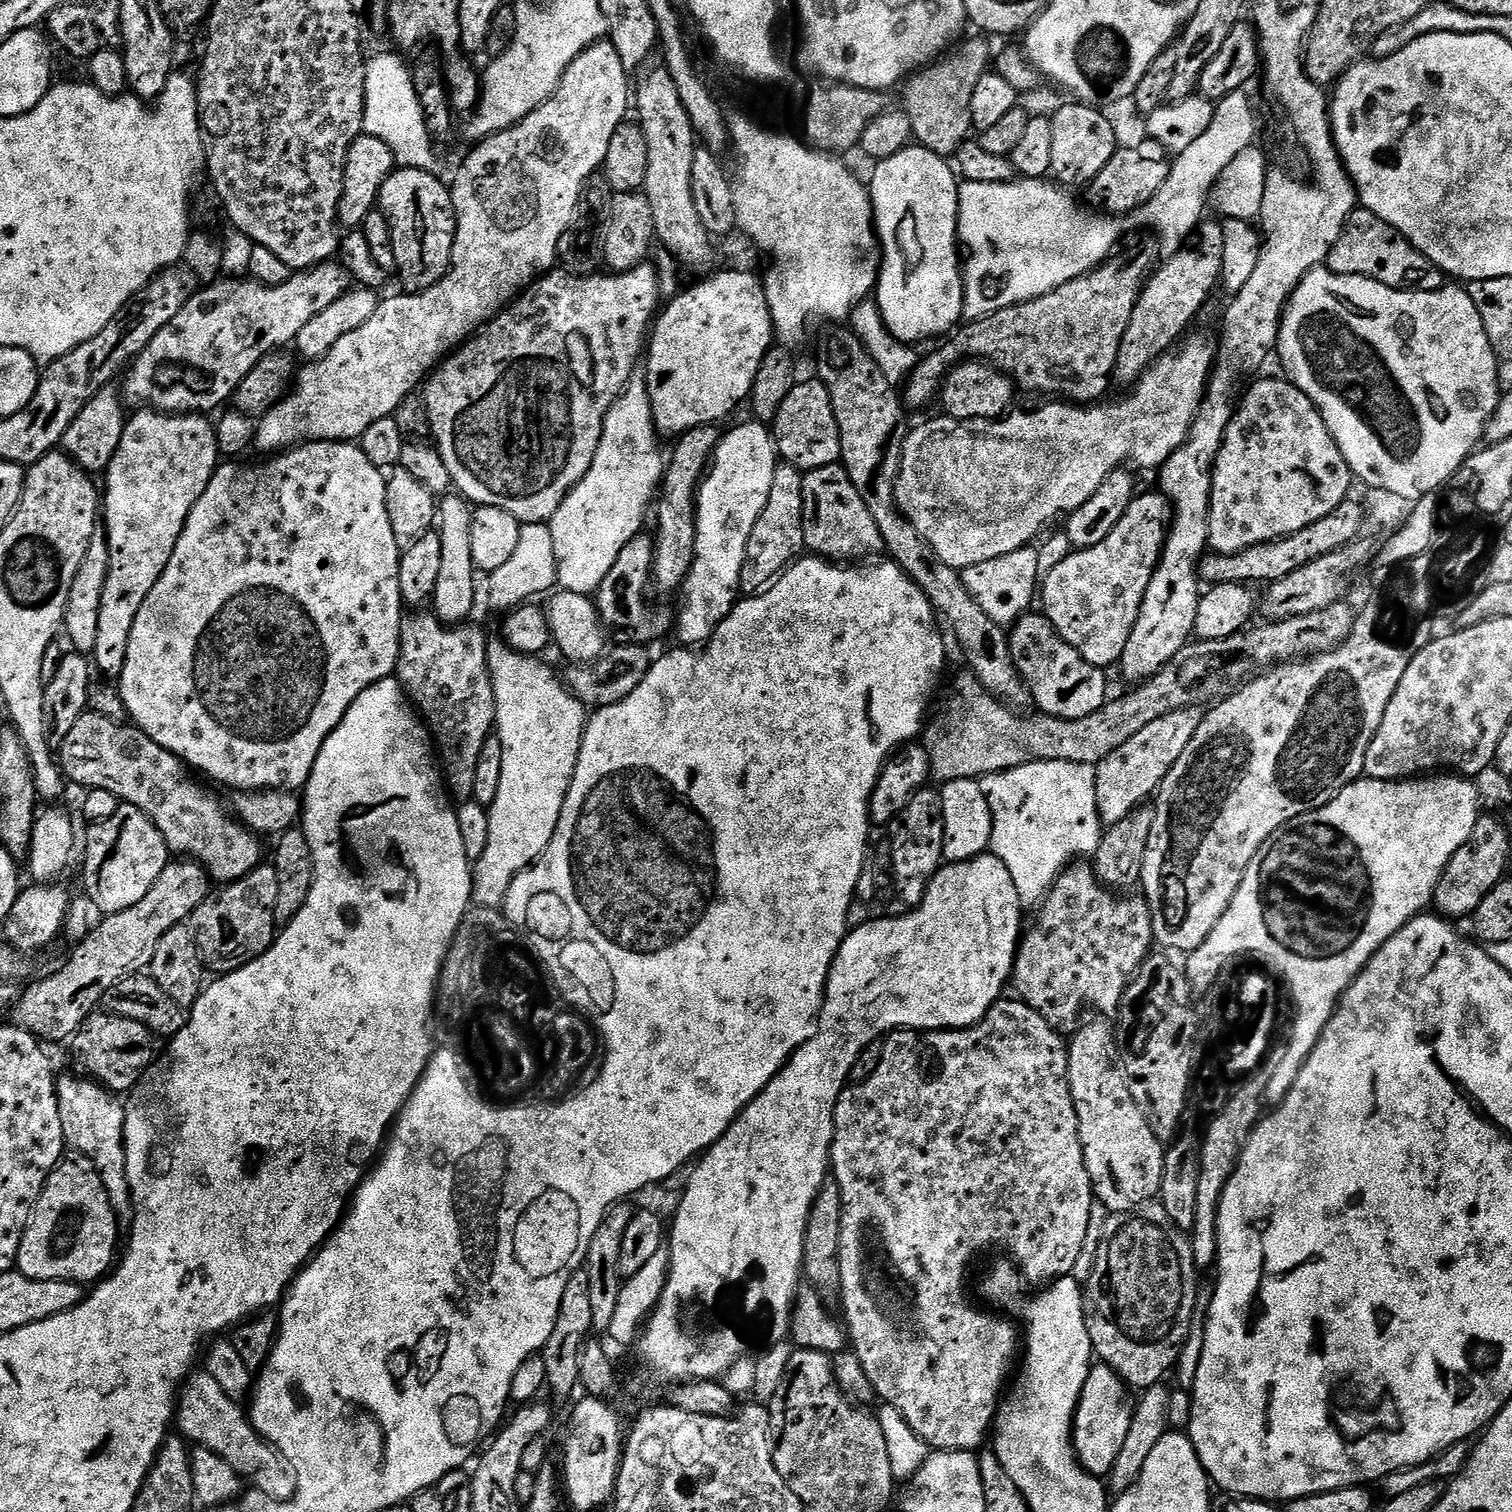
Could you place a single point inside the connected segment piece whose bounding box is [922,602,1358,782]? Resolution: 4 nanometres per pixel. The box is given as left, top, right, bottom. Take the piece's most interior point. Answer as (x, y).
(982, 734)

